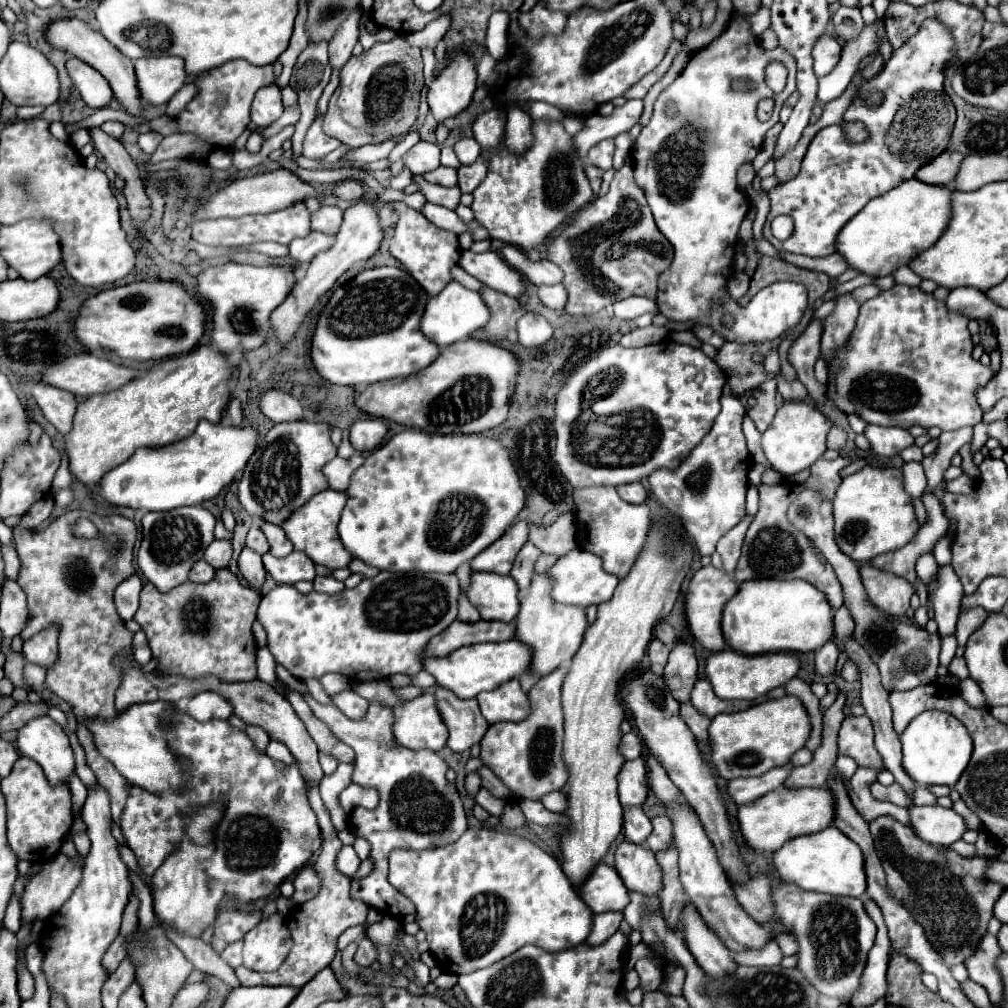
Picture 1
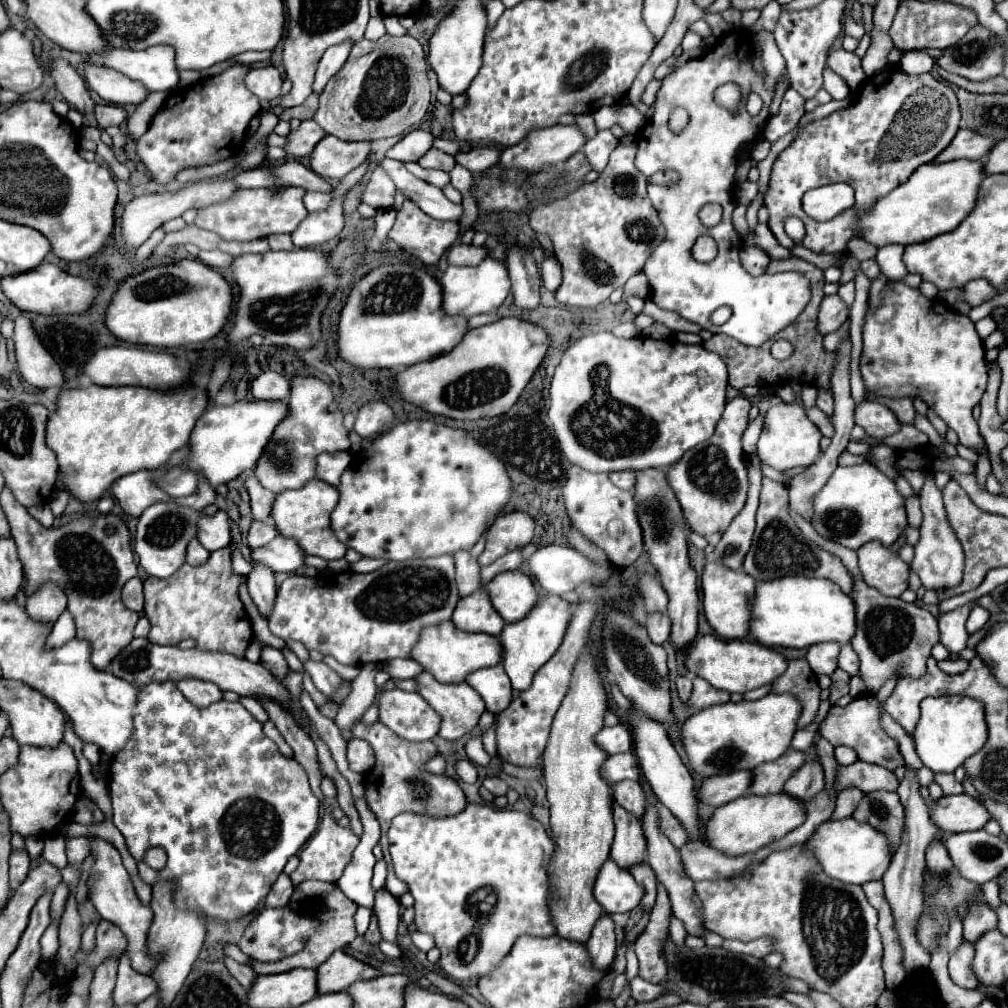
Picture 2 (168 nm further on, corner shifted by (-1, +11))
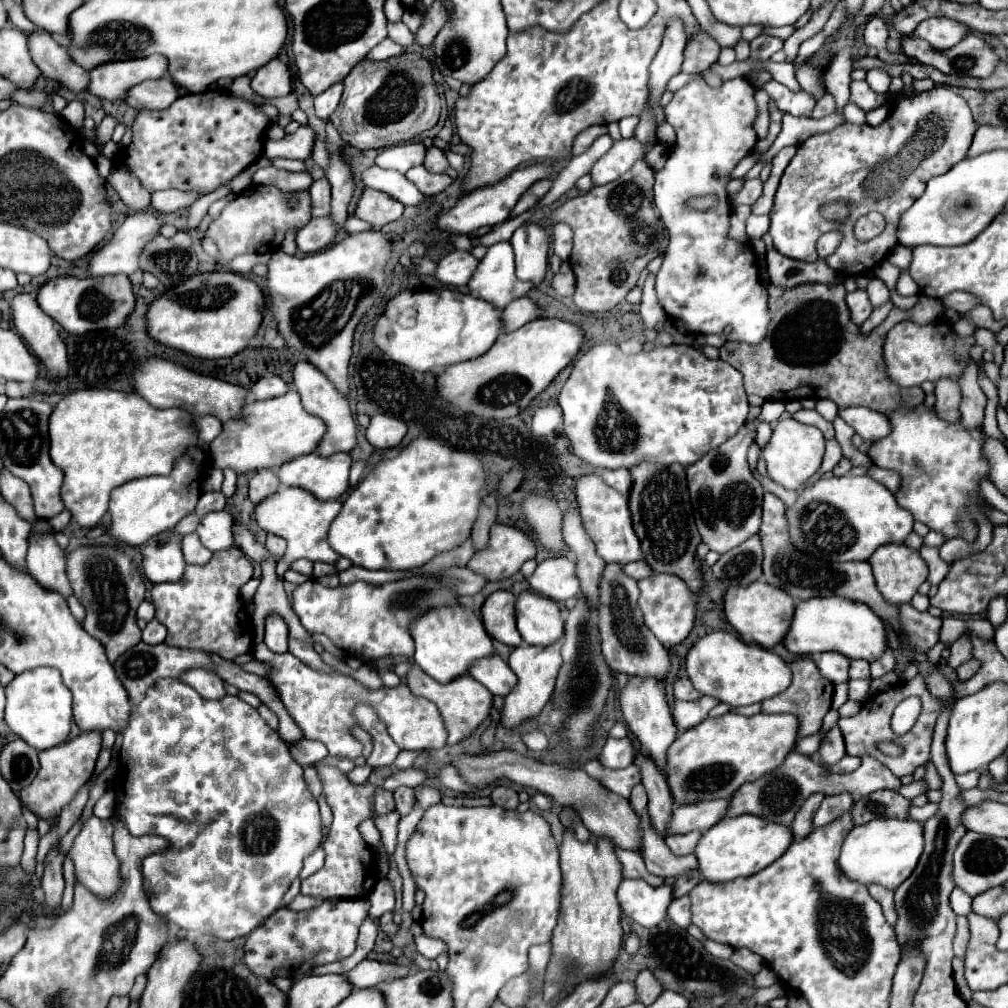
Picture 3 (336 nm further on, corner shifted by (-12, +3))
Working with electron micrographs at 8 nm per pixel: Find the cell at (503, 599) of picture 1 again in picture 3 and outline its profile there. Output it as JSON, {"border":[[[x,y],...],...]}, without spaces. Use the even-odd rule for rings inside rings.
{"border":[[[531,590],[517,596],[515,618],[519,634],[527,644],[549,646],[563,634],[563,620],[557,602],[541,598]]]}

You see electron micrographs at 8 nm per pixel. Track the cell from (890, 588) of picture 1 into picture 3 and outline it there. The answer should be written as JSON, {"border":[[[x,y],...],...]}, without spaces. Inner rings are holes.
{"border":[[[885,544],[869,558],[877,590],[889,604],[911,602],[917,588],[927,580],[923,558],[905,544]]]}

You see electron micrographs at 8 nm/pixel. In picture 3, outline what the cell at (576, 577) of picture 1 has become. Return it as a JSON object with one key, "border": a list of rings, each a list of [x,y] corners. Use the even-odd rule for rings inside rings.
{"border":[[[551,556],[539,562],[537,570],[527,578],[533,592],[547,596],[555,602],[565,602],[579,594],[579,580],[575,562],[563,556]]]}

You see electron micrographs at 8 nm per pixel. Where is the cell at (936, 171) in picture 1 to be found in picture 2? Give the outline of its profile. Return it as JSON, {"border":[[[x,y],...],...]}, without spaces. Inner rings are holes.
{"border":[[[960,130],[950,146],[942,154],[938,154],[934,162],[950,162],[958,158],[980,160],[986,156],[986,150],[990,150],[990,146],[994,146],[994,138],[982,138],[972,130]]]}

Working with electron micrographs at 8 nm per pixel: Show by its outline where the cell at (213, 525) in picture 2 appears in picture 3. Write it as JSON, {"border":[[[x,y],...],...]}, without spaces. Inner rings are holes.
{"border":[[[221,510],[221,512],[207,514],[195,532],[199,534],[205,548],[209,548],[211,552],[223,552],[223,550],[237,548],[233,526],[235,526],[233,516]]]}

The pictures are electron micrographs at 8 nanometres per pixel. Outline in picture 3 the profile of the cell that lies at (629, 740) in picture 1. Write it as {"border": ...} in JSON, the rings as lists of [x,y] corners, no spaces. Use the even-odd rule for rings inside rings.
{"border":[[[607,738],[605,746],[601,748],[599,762],[609,768],[625,768],[635,760],[635,746],[629,738]]]}

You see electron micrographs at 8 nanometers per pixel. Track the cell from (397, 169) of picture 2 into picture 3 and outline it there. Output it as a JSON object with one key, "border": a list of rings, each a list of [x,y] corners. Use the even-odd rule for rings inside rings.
{"border":[[[371,166],[363,174],[363,182],[367,188],[387,192],[389,196],[403,202],[405,206],[419,206],[427,200],[427,196],[419,192],[417,186],[409,182],[407,176],[399,174],[397,170],[383,170],[379,166]]]}

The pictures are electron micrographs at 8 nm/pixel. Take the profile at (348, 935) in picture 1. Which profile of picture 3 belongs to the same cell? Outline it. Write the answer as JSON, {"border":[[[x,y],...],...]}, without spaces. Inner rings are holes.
{"border":[[[385,878],[379,880],[375,884],[375,888],[371,890],[369,902],[371,902],[371,908],[369,908],[371,918],[381,918],[385,912],[393,910],[395,896],[393,896],[393,890],[391,890],[391,886],[389,886],[389,882]]]}

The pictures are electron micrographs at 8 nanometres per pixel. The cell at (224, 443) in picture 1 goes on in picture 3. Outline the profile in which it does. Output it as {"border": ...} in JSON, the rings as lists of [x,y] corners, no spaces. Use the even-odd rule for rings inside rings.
{"border":[[[289,392],[269,402],[245,404],[239,418],[223,422],[223,432],[211,442],[213,466],[219,470],[231,468],[237,474],[249,474],[255,470],[275,470],[301,454],[315,450],[317,442],[325,434],[321,418],[305,412],[299,394]]]}

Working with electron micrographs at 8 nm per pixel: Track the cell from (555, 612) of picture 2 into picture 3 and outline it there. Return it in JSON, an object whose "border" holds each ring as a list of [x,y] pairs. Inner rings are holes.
{"border":[[[559,638],[557,642],[553,642],[551,646],[529,646],[529,644],[521,644],[519,648],[515,648],[509,656],[509,668],[517,674],[519,682],[515,686],[515,690],[505,698],[505,706],[501,712],[501,724],[507,728],[517,728],[523,722],[535,718],[541,708],[547,704],[547,700],[553,694],[555,688],[555,680],[561,668],[561,646],[563,646],[565,638]]]}

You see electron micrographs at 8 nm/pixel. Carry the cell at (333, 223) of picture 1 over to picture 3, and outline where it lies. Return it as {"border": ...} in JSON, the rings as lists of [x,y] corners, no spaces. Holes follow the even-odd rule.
{"border":[[[325,178],[315,180],[309,188],[313,202],[313,216],[329,216],[331,214],[331,186]]]}

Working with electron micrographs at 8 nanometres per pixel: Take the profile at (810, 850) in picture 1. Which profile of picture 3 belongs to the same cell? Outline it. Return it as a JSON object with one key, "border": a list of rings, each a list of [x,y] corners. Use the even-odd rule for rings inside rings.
{"border":[[[879,818],[863,826],[855,826],[845,842],[841,852],[841,872],[863,886],[879,884],[887,890],[897,890],[915,870],[923,850],[923,824],[917,820],[895,820]]]}

